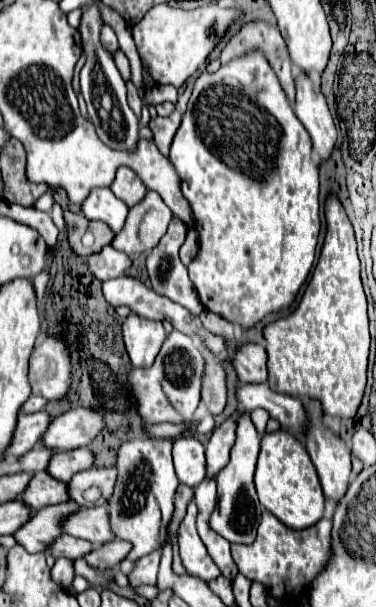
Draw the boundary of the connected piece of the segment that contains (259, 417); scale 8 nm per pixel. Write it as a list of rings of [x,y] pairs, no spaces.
[[[256,408],[256,410],[252,410],[250,414],[252,414],[252,420],[254,420],[254,424],[256,424],[258,434],[264,436],[264,434],[266,434],[266,424],[268,424],[268,420],[270,420],[270,414],[266,414],[266,410],[262,410],[262,408]]]

